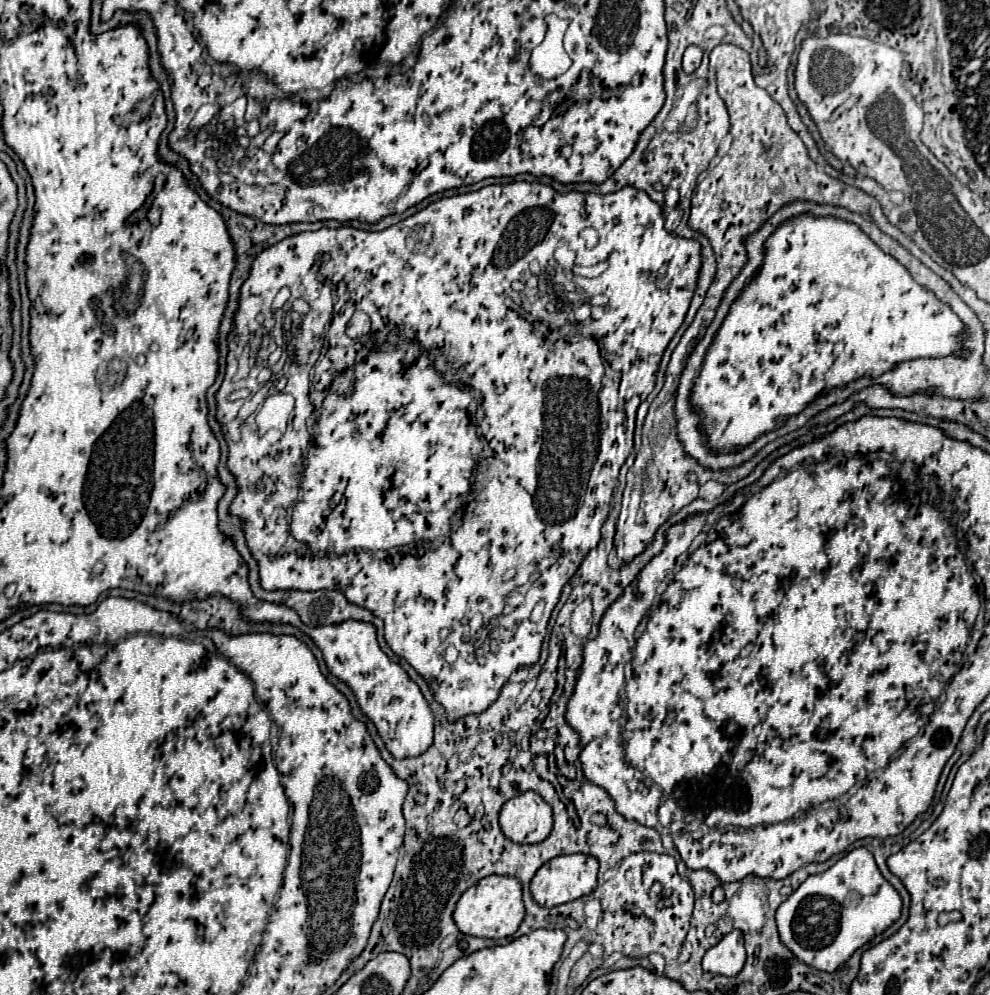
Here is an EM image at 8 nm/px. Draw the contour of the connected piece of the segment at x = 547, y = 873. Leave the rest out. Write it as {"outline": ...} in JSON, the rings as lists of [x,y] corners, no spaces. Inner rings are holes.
{"outline":[[[576,853],[576,855],[554,857],[544,867],[540,867],[538,873],[532,879],[530,891],[532,891],[532,897],[538,905],[556,907],[556,905],[562,905],[562,903],[576,901],[584,895],[590,895],[596,889],[596,883],[598,883],[598,861],[592,855]]]}

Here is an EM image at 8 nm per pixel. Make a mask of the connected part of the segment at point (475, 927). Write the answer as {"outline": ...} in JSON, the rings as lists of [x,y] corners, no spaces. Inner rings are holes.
{"outline":[[[490,875],[472,885],[458,901],[454,911],[454,921],[464,935],[486,937],[486,939],[504,939],[518,931],[524,919],[524,901],[522,885],[516,877],[508,875]]]}

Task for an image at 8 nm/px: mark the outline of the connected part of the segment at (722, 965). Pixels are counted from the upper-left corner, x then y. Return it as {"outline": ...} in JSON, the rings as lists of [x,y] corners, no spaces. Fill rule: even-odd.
{"outline":[[[734,929],[718,945],[708,949],[708,953],[704,955],[702,967],[704,971],[714,973],[714,975],[734,977],[742,971],[744,961],[746,961],[744,937],[742,937],[742,931]]]}

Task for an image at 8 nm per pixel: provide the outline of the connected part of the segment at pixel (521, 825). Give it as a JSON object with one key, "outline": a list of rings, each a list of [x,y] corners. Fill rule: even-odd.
{"outline":[[[526,791],[500,811],[502,833],[520,845],[534,845],[548,837],[552,831],[552,807],[534,791]]]}

